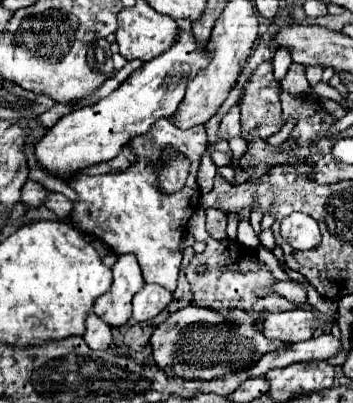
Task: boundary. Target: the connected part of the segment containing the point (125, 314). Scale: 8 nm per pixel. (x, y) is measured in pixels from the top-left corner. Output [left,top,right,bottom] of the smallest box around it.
[94,254,144,326]

